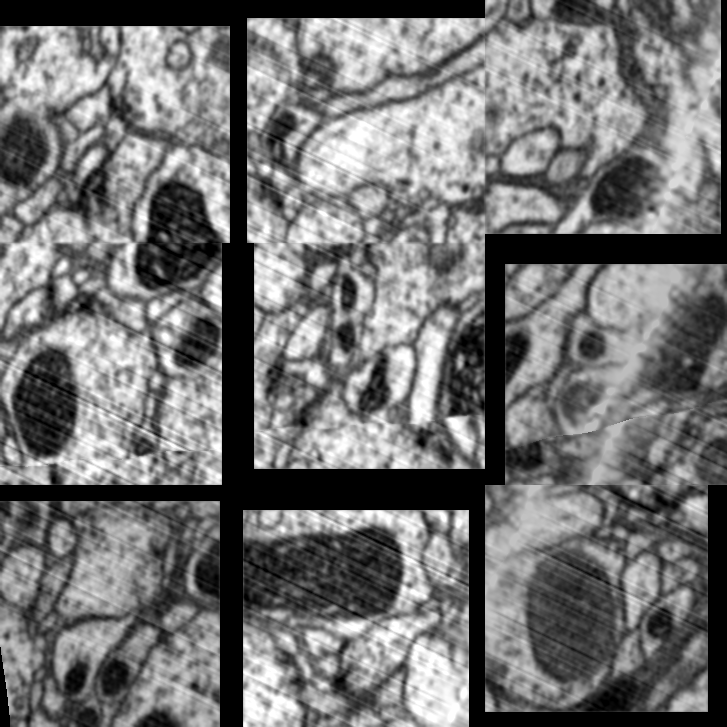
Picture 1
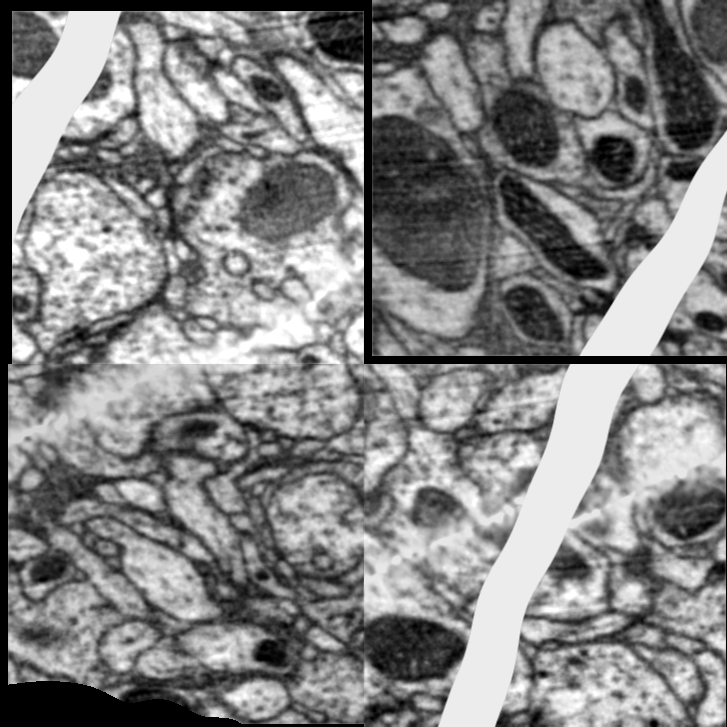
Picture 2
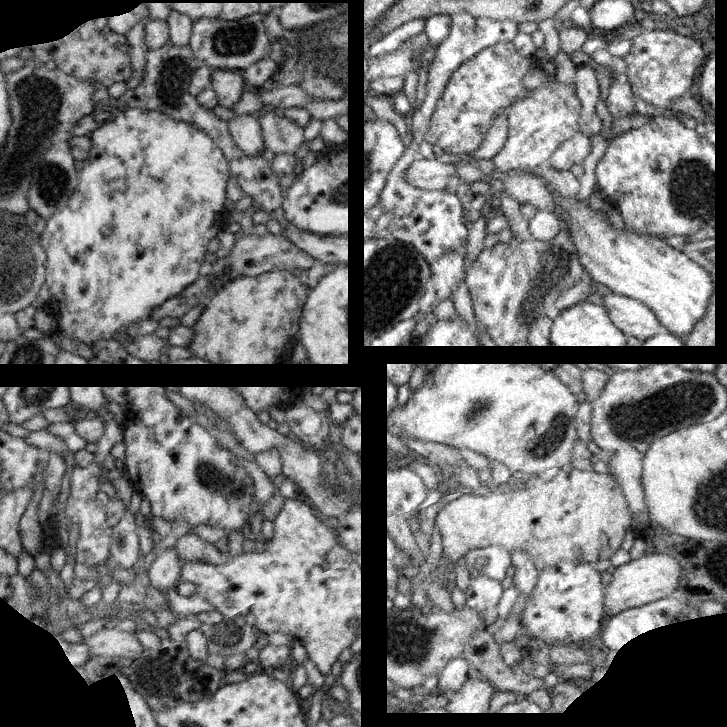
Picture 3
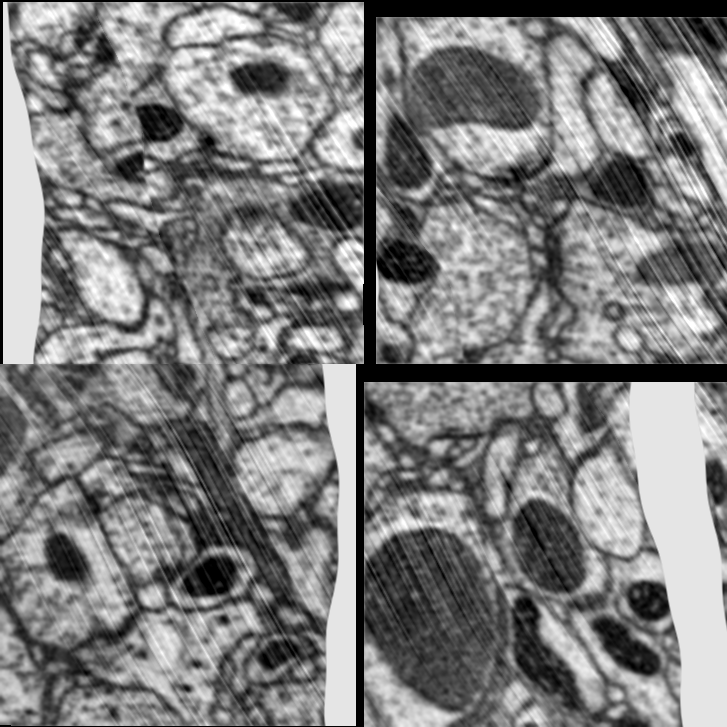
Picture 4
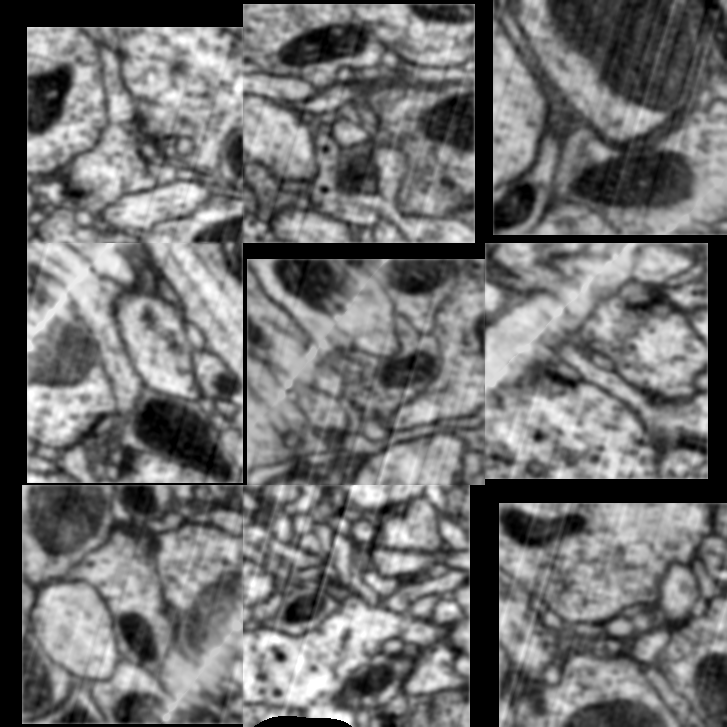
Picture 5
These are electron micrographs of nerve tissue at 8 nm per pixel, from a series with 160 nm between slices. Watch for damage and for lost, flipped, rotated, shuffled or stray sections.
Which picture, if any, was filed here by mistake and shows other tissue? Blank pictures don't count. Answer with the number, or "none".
3

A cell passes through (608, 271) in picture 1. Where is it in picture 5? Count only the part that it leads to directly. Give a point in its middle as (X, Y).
(73, 624)

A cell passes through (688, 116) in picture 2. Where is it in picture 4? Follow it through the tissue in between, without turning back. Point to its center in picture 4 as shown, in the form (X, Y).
(409, 162)

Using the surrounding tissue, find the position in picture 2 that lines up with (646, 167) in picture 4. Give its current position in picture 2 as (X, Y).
(233, 112)

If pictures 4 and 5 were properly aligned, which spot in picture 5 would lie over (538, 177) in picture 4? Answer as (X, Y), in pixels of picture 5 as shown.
(96, 434)

